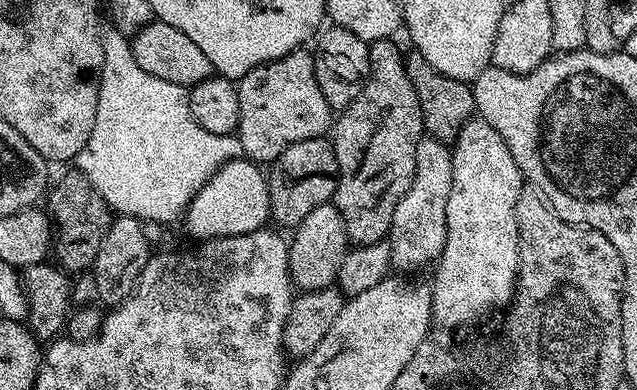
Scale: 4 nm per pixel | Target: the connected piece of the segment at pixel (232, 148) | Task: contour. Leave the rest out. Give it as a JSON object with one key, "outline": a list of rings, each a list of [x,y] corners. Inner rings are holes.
{"outline":[[[107,31],[103,35],[102,45],[104,66],[102,81],[98,84],[96,126],[92,126],[92,134],[76,158],[77,171],[86,175],[90,185],[115,213],[135,216],[143,222],[151,220],[154,224],[170,224],[185,213],[190,199],[218,169],[229,160],[239,159],[243,155],[242,144],[237,135],[208,134],[208,130],[192,118],[187,89],[140,70],[136,58],[132,58],[130,40],[123,33]]]}

